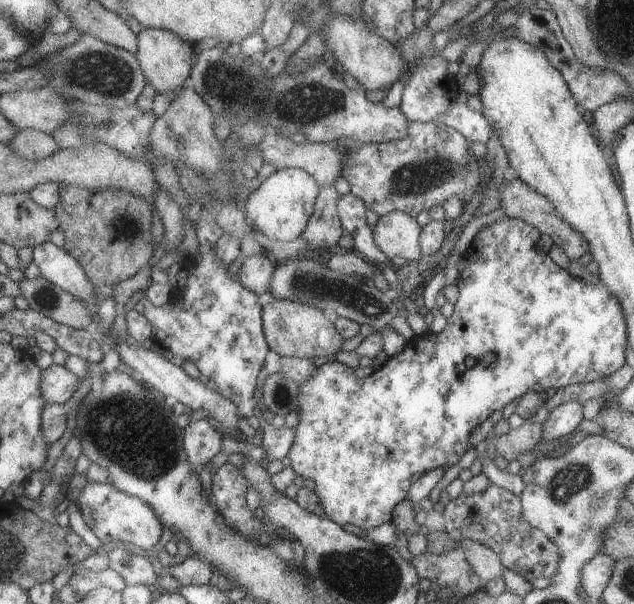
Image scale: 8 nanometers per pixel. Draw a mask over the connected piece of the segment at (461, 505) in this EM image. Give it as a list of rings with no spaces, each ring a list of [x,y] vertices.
[[[493,484],[478,494],[460,494],[450,499],[441,512],[445,531],[457,544],[462,539],[470,539],[488,547],[505,568],[520,574],[529,583],[534,578],[552,578],[560,558],[557,546],[544,532],[525,520],[521,501],[507,489]]]

